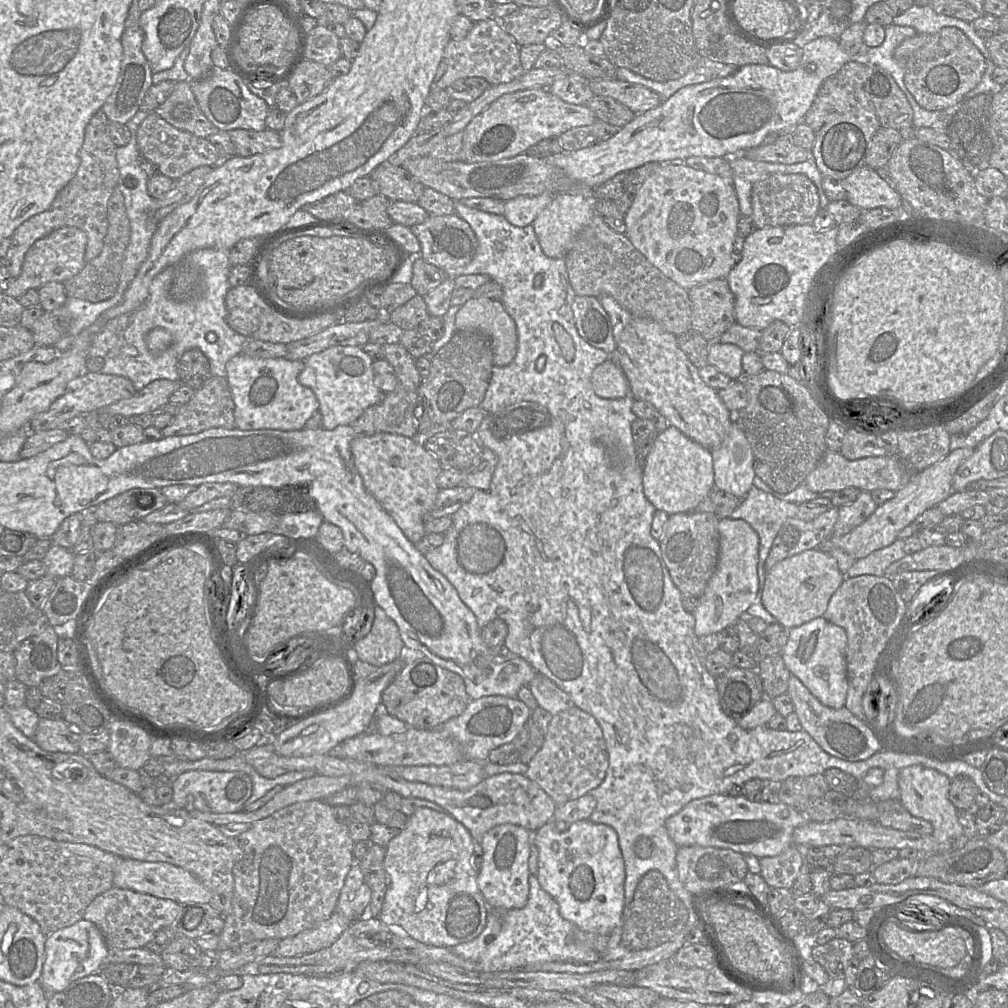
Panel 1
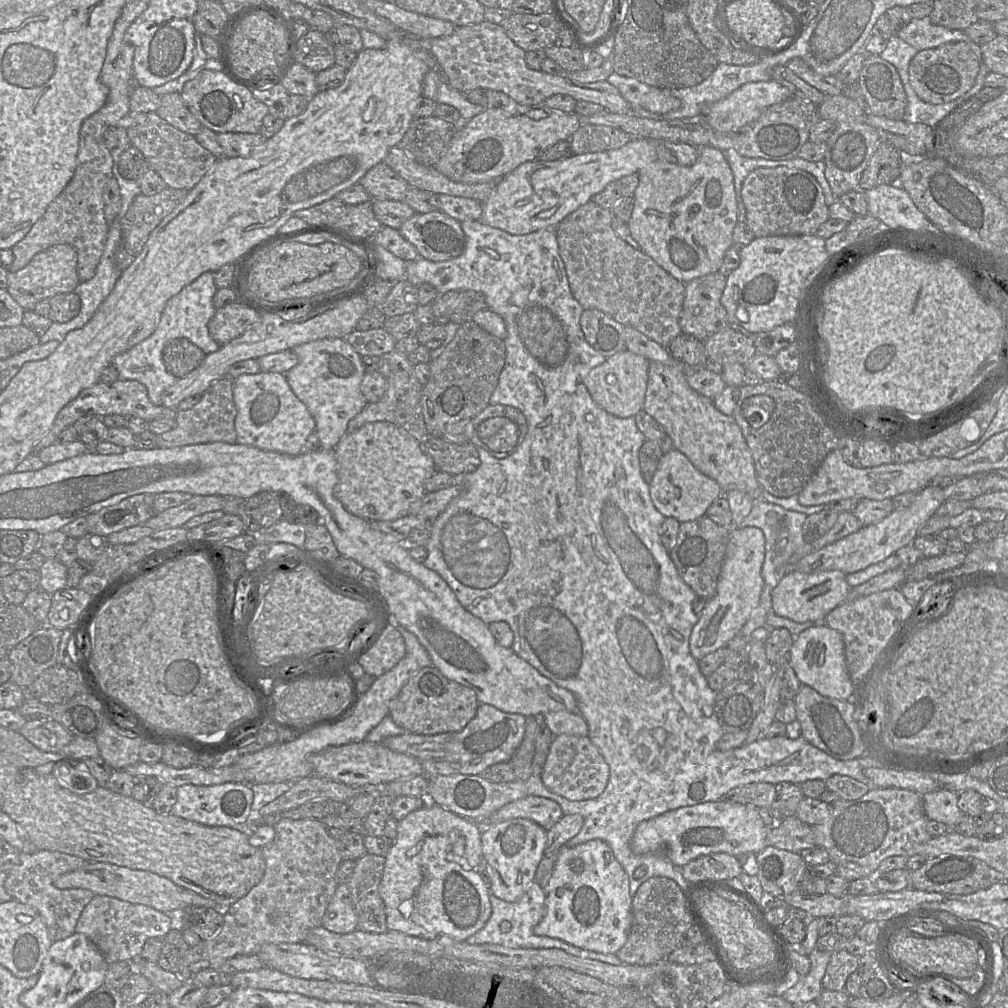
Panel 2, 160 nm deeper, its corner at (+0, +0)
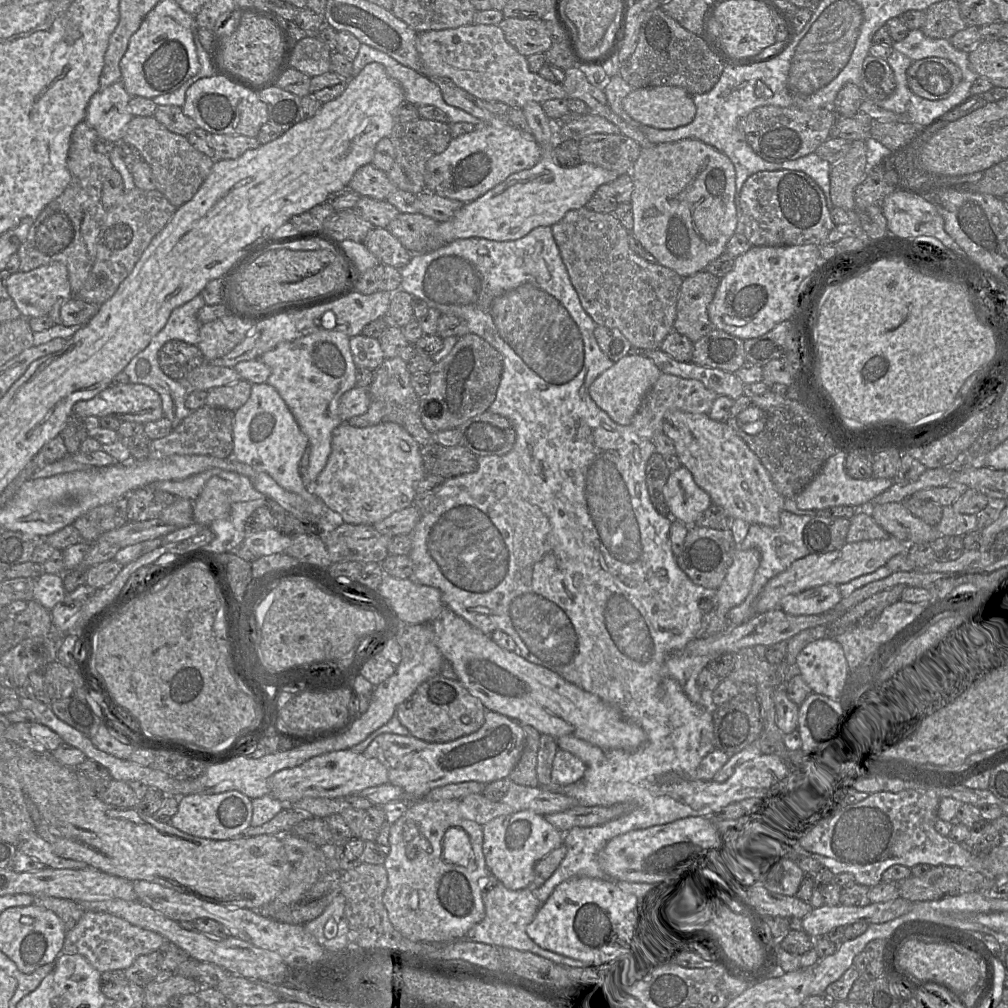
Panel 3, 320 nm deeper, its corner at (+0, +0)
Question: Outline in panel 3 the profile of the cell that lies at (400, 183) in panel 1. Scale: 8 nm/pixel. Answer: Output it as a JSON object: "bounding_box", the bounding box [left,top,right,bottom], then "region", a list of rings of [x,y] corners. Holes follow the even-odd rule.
{"bounding_box":[348,163,397,200],"region":[[[371,163],[360,167],[353,174],[348,186],[360,197],[366,196],[376,200],[386,200],[397,189],[385,171],[376,168]]]}

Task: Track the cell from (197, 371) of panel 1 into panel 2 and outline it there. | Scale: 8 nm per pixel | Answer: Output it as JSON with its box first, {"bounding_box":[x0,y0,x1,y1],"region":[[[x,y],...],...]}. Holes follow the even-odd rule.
{"bounding_box":[163,339,206,379],"region":[[[187,339],[169,341],[163,349],[163,361],[169,373],[178,379],[186,377],[205,359],[206,354]]]}

